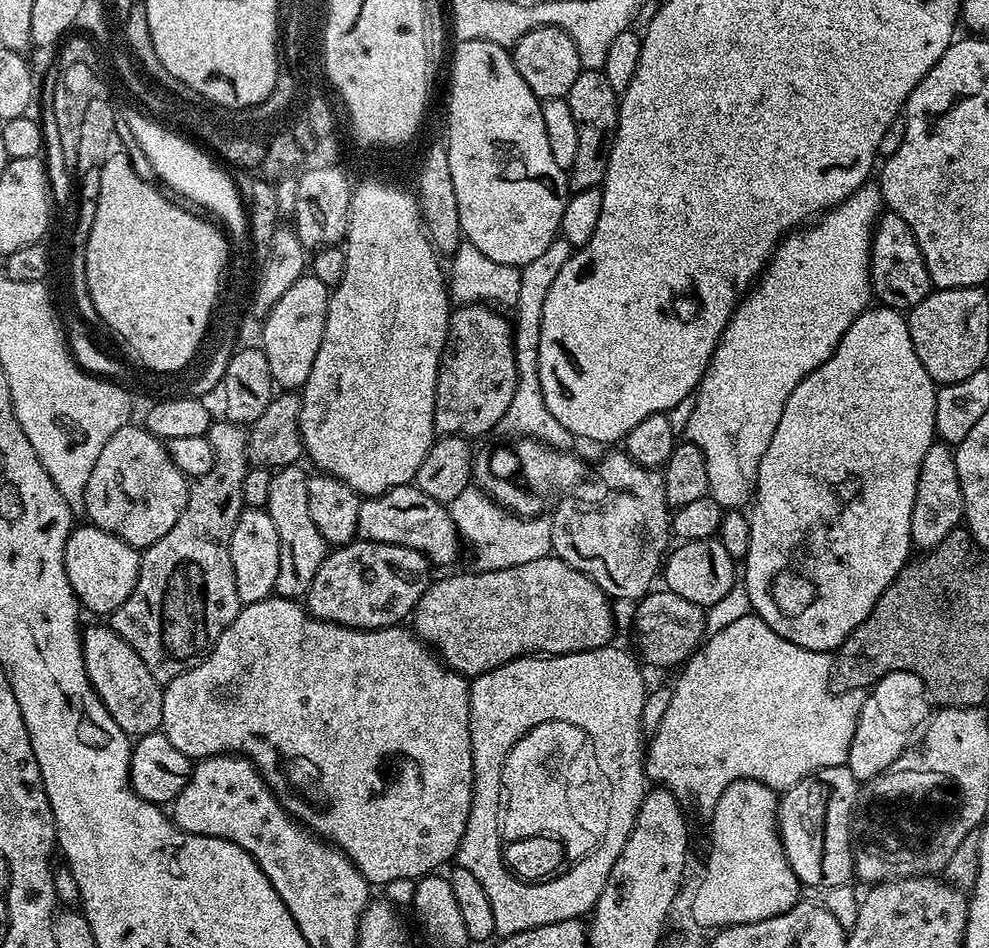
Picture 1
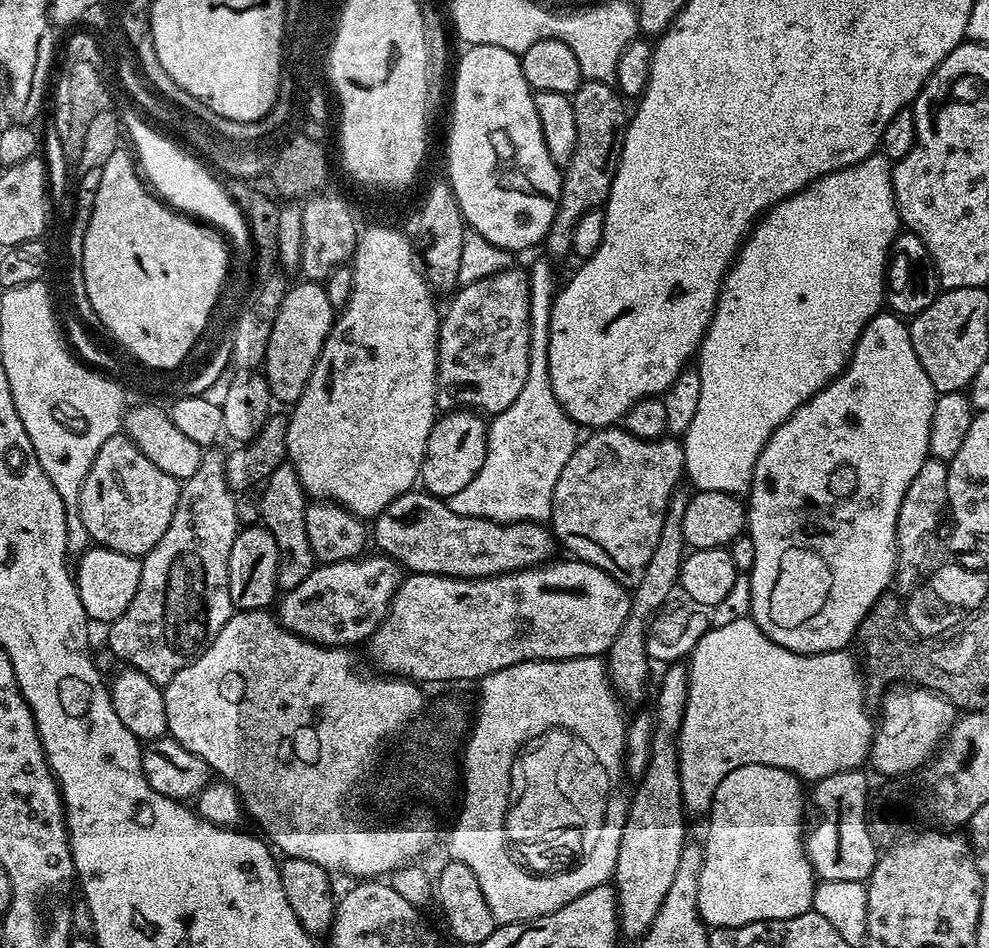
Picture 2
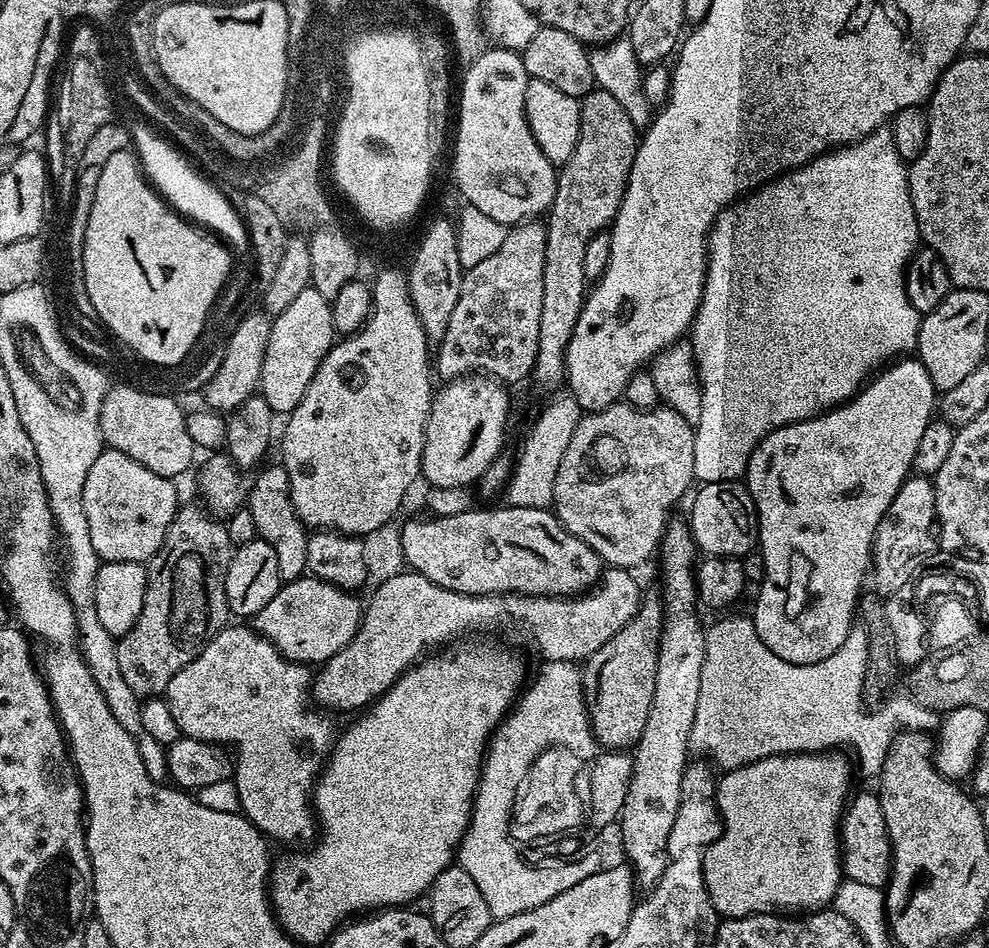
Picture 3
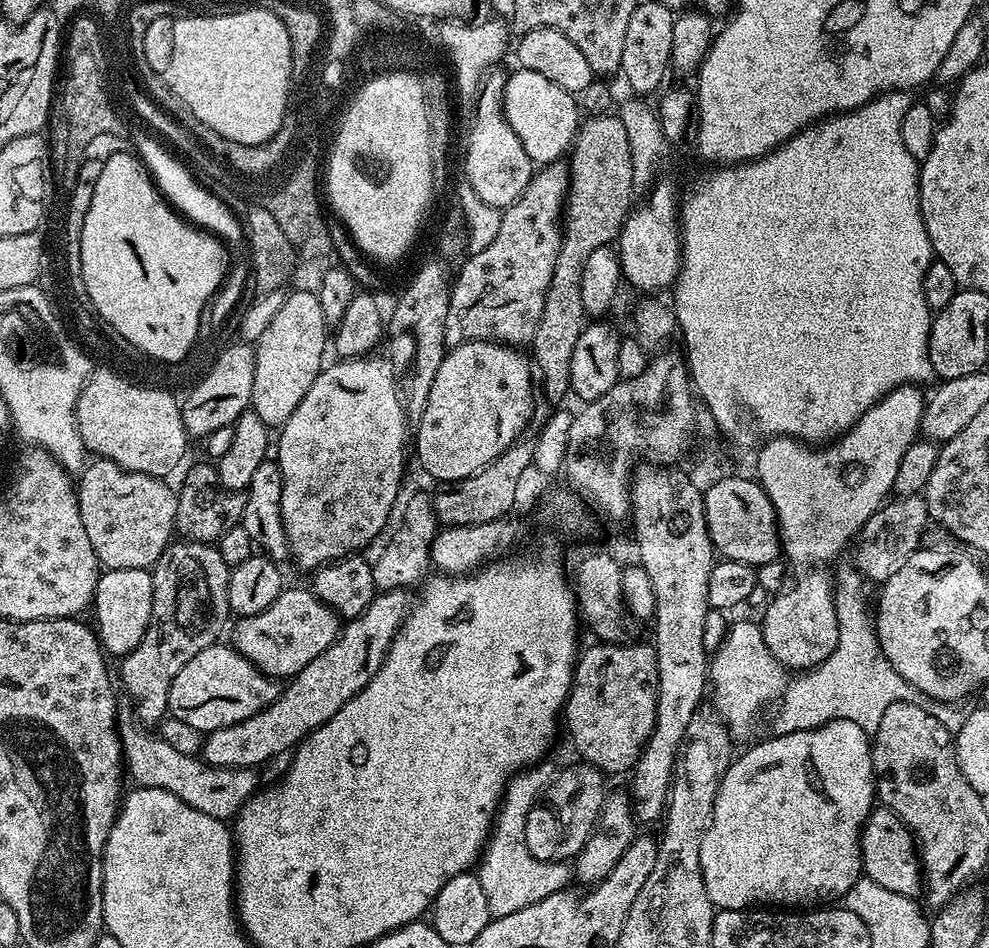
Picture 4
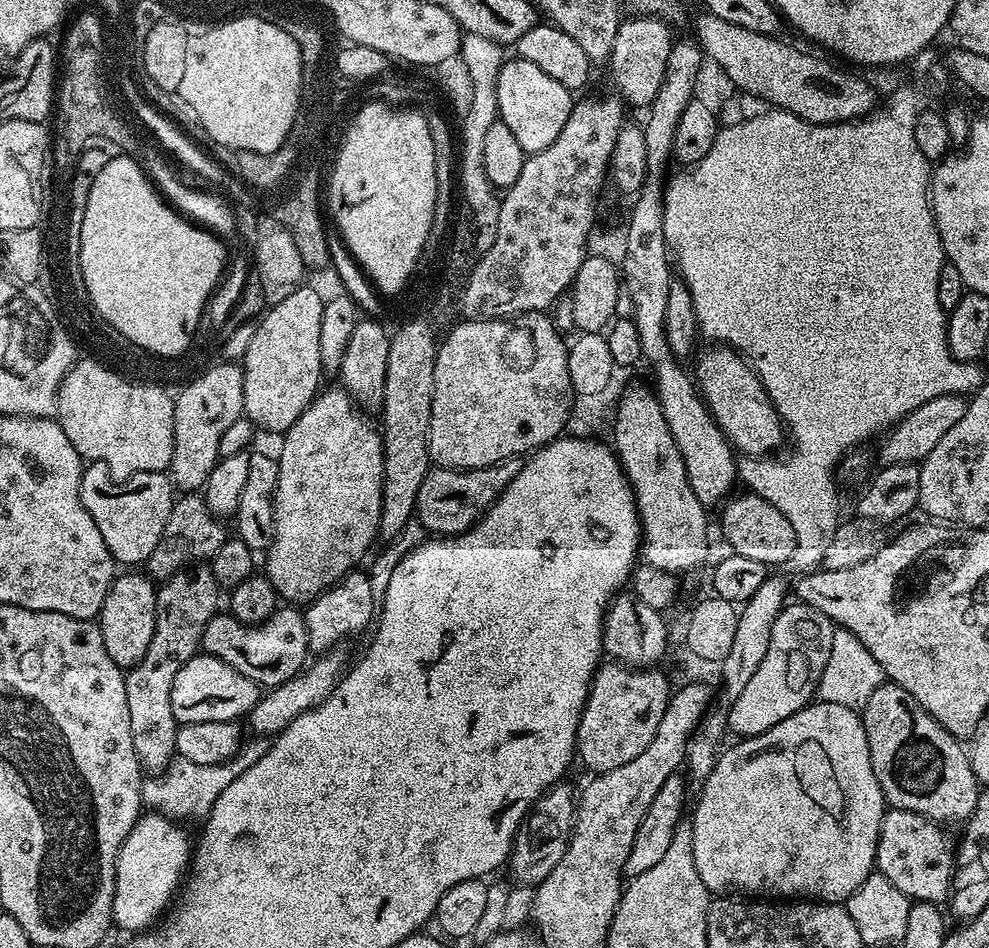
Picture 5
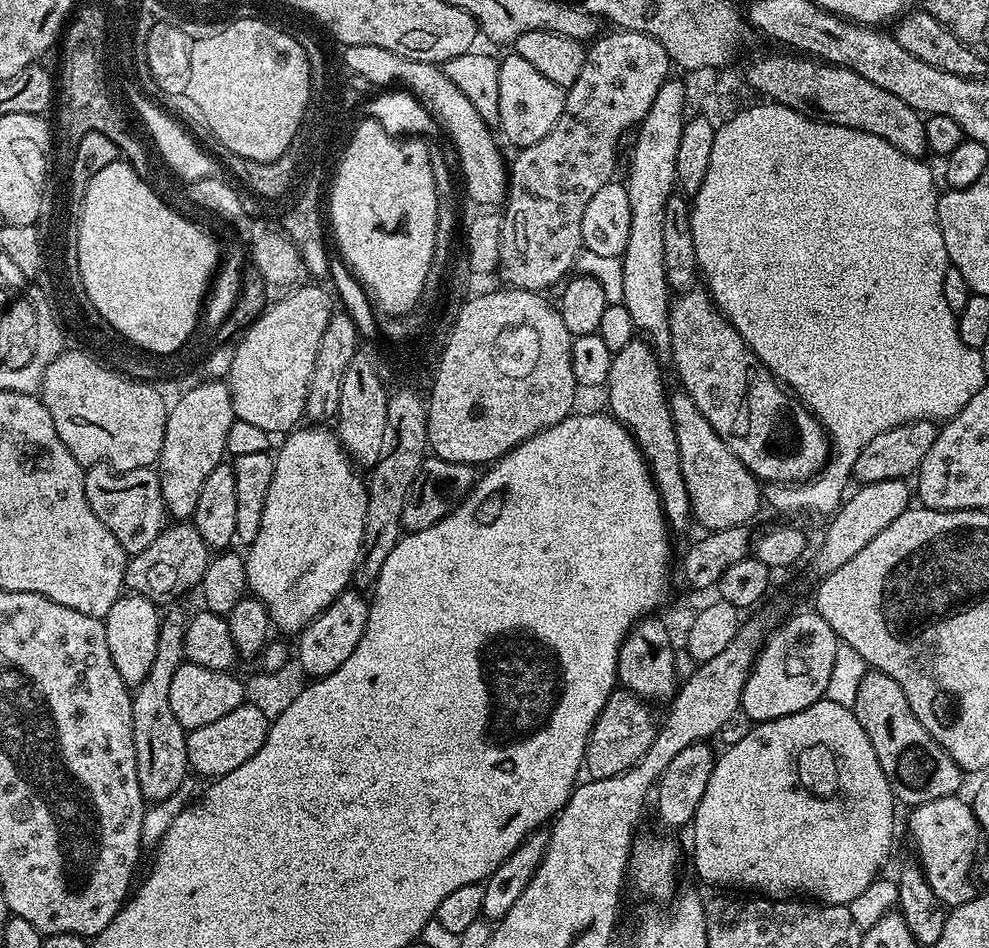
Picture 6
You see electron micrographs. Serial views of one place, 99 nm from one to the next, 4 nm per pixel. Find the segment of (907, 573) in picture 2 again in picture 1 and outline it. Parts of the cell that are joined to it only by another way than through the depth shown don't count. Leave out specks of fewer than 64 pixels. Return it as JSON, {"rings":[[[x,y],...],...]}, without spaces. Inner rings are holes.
{"rings":[[[933,442],[930,450],[926,450],[926,458],[922,458],[922,470],[918,474],[918,490],[914,494],[914,514],[910,514],[913,549],[937,548],[942,538],[946,538],[946,534],[961,527],[963,519],[964,499],[962,486],[958,482],[955,451],[943,442]]]}

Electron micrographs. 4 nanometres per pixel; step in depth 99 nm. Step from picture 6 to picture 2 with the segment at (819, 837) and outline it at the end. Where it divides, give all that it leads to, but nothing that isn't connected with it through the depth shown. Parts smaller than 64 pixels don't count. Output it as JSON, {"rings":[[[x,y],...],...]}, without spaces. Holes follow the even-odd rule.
{"rings":[[[751,764],[750,766],[738,766],[738,770],[730,770],[722,782],[718,782],[718,790],[712,799],[712,807],[708,820],[708,837],[702,840],[704,849],[704,861],[702,870],[698,878],[698,910],[700,917],[709,929],[714,928],[737,928],[746,926],[750,922],[762,922],[763,920],[785,920],[786,918],[798,918],[798,914],[806,914],[813,907],[818,877],[812,871],[812,863],[808,860],[808,850],[806,847],[806,827],[804,828],[804,800],[806,804],[806,788],[800,777],[793,772],[782,770],[778,766],[762,766],[761,764]]]}

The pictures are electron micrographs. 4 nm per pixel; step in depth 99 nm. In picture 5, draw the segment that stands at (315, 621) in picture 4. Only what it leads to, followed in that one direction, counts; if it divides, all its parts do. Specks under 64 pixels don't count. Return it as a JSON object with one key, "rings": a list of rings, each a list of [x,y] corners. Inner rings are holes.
{"rings":[[[296,606],[277,607],[270,618],[257,625],[243,624],[227,611],[217,611],[216,616],[206,624],[200,647],[207,655],[226,662],[226,666],[234,666],[238,674],[246,674],[246,678],[264,690],[277,688],[297,676],[310,656],[304,613]]]}

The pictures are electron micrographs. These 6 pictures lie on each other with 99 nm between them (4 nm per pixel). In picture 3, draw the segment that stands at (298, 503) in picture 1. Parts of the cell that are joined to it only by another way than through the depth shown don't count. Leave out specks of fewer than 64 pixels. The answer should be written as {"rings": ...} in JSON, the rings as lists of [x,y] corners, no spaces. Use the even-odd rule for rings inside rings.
{"rings":[[[275,463],[269,468],[261,467],[255,473],[255,475],[257,474],[256,480],[254,476],[248,490],[246,507],[254,518],[257,537],[265,540],[270,546],[274,546],[274,554],[278,554],[281,581],[287,582],[299,580],[301,576],[305,575],[306,542],[310,532],[294,510],[294,502],[290,498],[290,478],[286,474],[283,463]]]}

